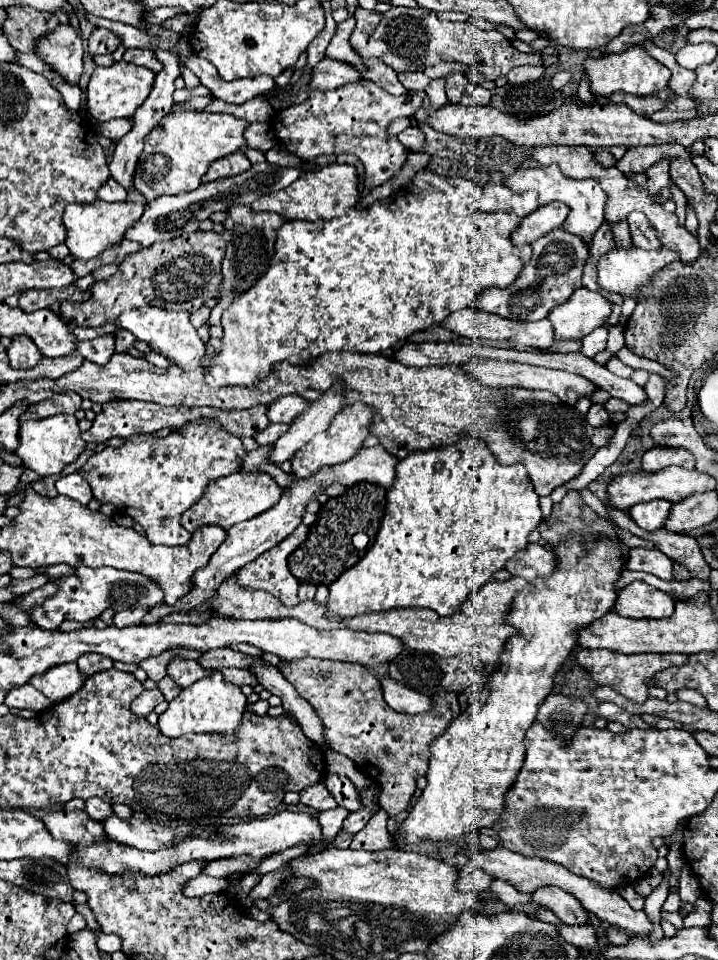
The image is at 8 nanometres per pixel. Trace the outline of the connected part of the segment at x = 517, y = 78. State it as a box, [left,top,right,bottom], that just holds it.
[507,66,545,84]

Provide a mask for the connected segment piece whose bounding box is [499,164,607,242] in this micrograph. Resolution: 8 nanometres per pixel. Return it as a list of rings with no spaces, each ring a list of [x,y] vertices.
[[[551,164],[551,166],[539,166],[539,168],[517,168],[509,176],[503,174],[503,172],[499,172],[499,178],[513,192],[537,190],[541,206],[545,206],[549,202],[563,202],[563,204],[567,204],[571,208],[571,212],[569,212],[569,216],[567,216],[562,228],[566,232],[577,234],[585,242],[591,242],[595,230],[605,222],[603,208],[607,204],[607,194],[599,188],[599,184],[595,184],[595,180],[571,180],[571,178],[565,178],[559,172],[559,166],[555,166],[555,164]]]

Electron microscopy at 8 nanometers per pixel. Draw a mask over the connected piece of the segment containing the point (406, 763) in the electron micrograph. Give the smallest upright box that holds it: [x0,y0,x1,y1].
[281,658,459,816]

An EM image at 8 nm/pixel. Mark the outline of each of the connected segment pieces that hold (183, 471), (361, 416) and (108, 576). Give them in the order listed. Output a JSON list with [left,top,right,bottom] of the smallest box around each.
[[79,418,247,546],[293,404,375,478],[31,566,163,630]]

